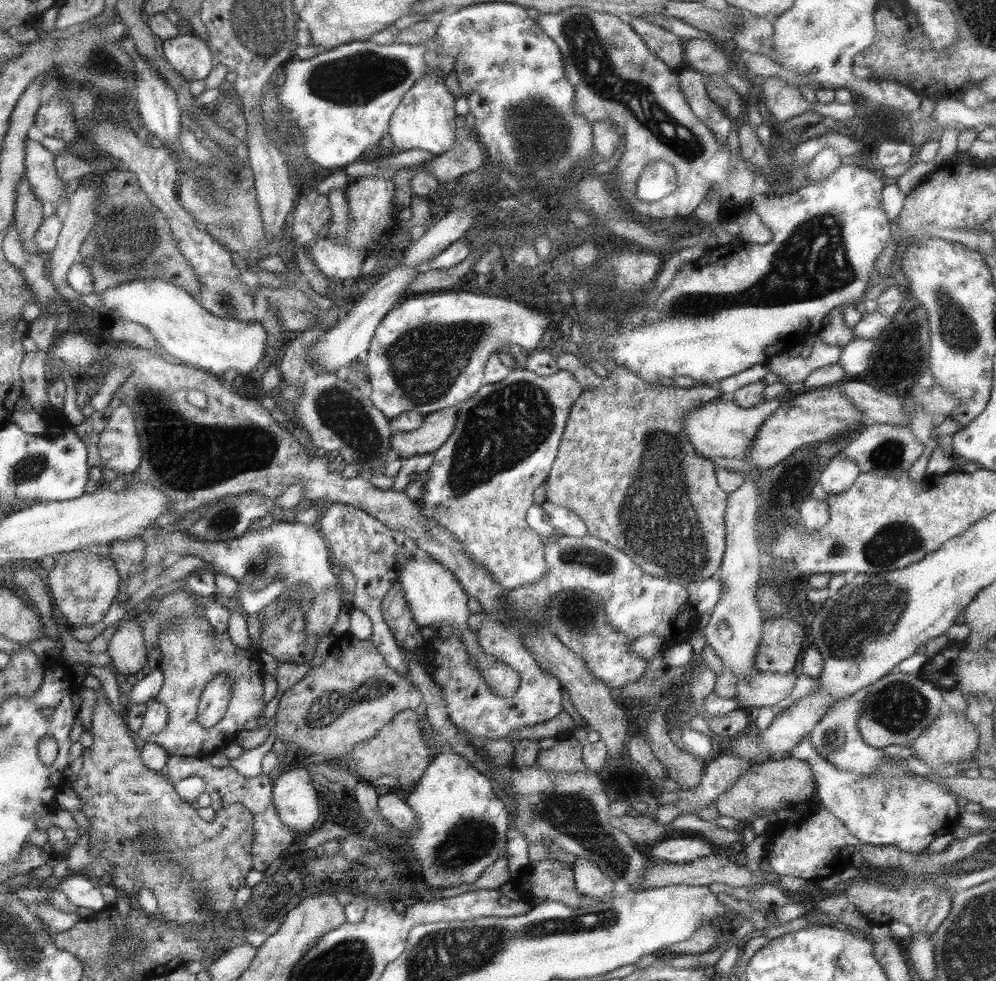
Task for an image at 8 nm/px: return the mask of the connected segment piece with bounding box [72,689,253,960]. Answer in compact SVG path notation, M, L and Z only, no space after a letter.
M103 689L95 697L90 728L92 744L82 751L82 768L72 783L72 789L80 800L80 811L89 823L88 841L95 849L97 859L110 862L108 877L111 884L133 904L137 892L147 888L156 898L157 917L161 921L177 926L193 924L209 928L213 932L211 942L215 946L215 960L241 936L240 931L225 924L225 917L233 912L235 891L244 886L245 877L252 869L252 814L243 805L230 804L216 811L211 821L202 820L195 811L196 806L177 796L171 781L142 763L135 737L127 730L121 713L115 713L110 708Z

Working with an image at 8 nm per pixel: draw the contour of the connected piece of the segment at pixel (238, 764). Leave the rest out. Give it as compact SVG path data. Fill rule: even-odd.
M274 715L266 721L268 732L268 737L265 739L263 744L257 746L257 748L250 748L249 750L243 751L243 754L233 760L228 760L228 765L239 773L241 776L251 777L261 774L260 772L260 762L262 761L265 753L270 750L275 742L275 732L273 727L275 725Z

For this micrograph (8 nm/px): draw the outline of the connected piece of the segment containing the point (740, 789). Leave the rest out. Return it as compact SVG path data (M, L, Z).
M787 756L774 757L767 762L745 767L742 775L715 801L719 816L734 818L740 823L751 820L765 810L778 811L783 804L799 804L813 797L814 782L809 764Z

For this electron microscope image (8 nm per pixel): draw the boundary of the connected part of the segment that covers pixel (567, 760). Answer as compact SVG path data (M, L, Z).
M575 737L563 740L556 738L556 744L551 748L539 750L536 754L533 766L545 772L566 772L573 774L586 770L582 763L582 745Z

